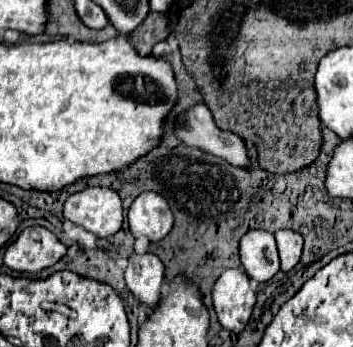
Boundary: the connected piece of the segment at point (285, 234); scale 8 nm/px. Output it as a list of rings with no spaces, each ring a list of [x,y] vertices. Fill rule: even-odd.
[[[280,229],[274,233],[276,241],[278,241],[278,253],[280,253],[280,263],[284,271],[290,271],[302,253],[302,235],[298,231],[292,229]]]

